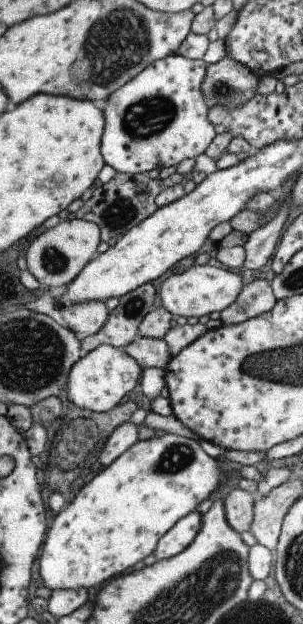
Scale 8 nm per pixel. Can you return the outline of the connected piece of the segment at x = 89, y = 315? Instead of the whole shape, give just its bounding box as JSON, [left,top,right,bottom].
[61,300,109,336]

